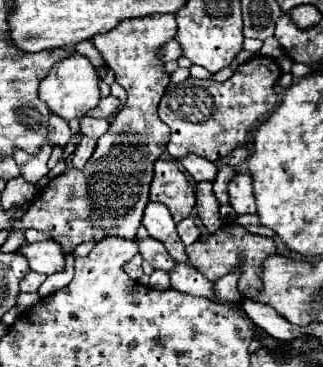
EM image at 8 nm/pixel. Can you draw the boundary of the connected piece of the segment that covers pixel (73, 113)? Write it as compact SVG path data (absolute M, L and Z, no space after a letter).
M74 53L72 57L56 63L48 73L48 77L40 83L40 99L54 115L72 121L76 117L84 117L90 109L94 109L94 105L98 105L100 101L98 83L100 83L100 77L92 67L92 63L86 57Z

